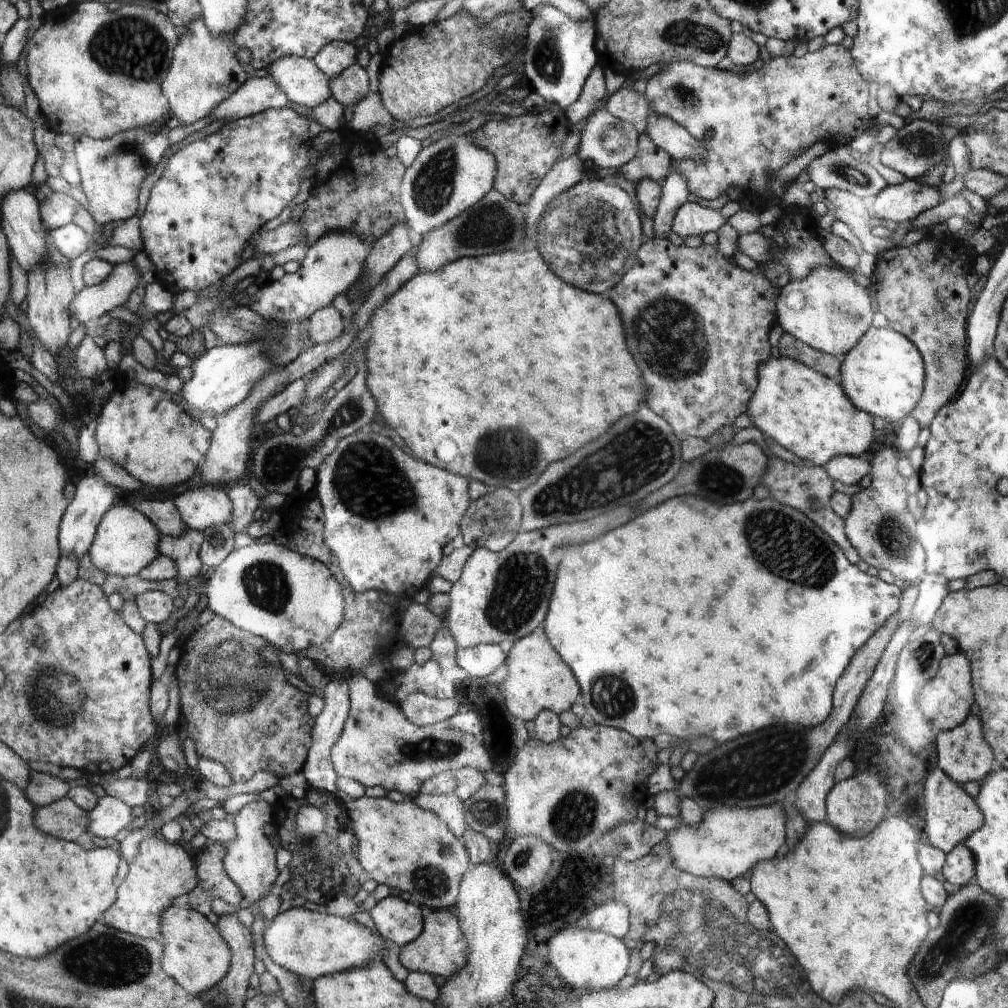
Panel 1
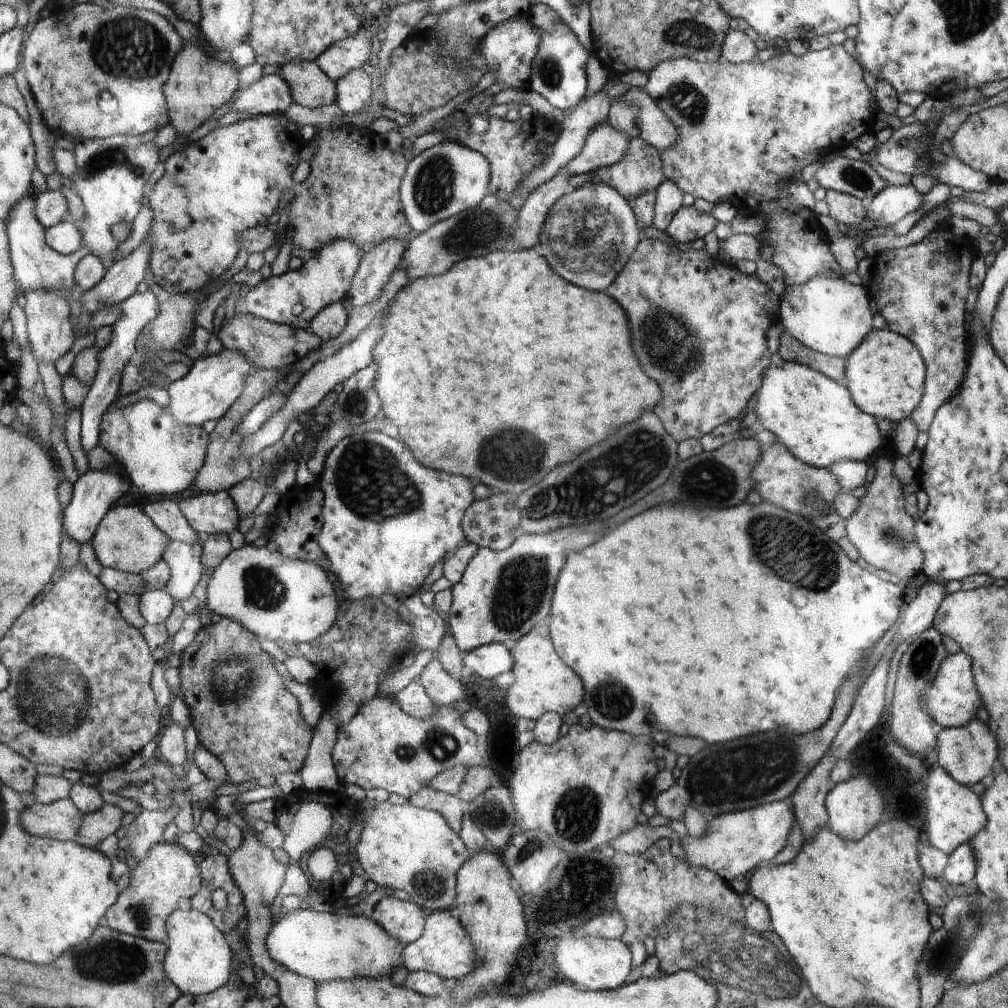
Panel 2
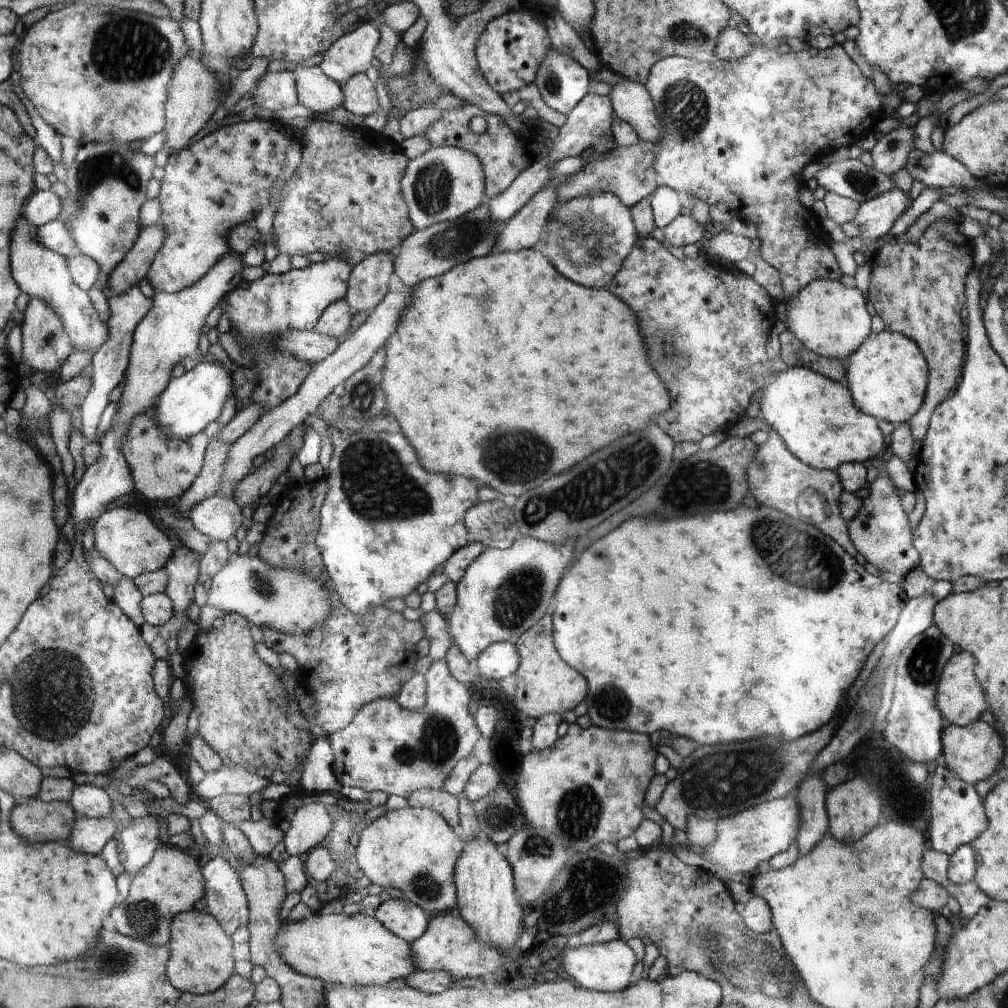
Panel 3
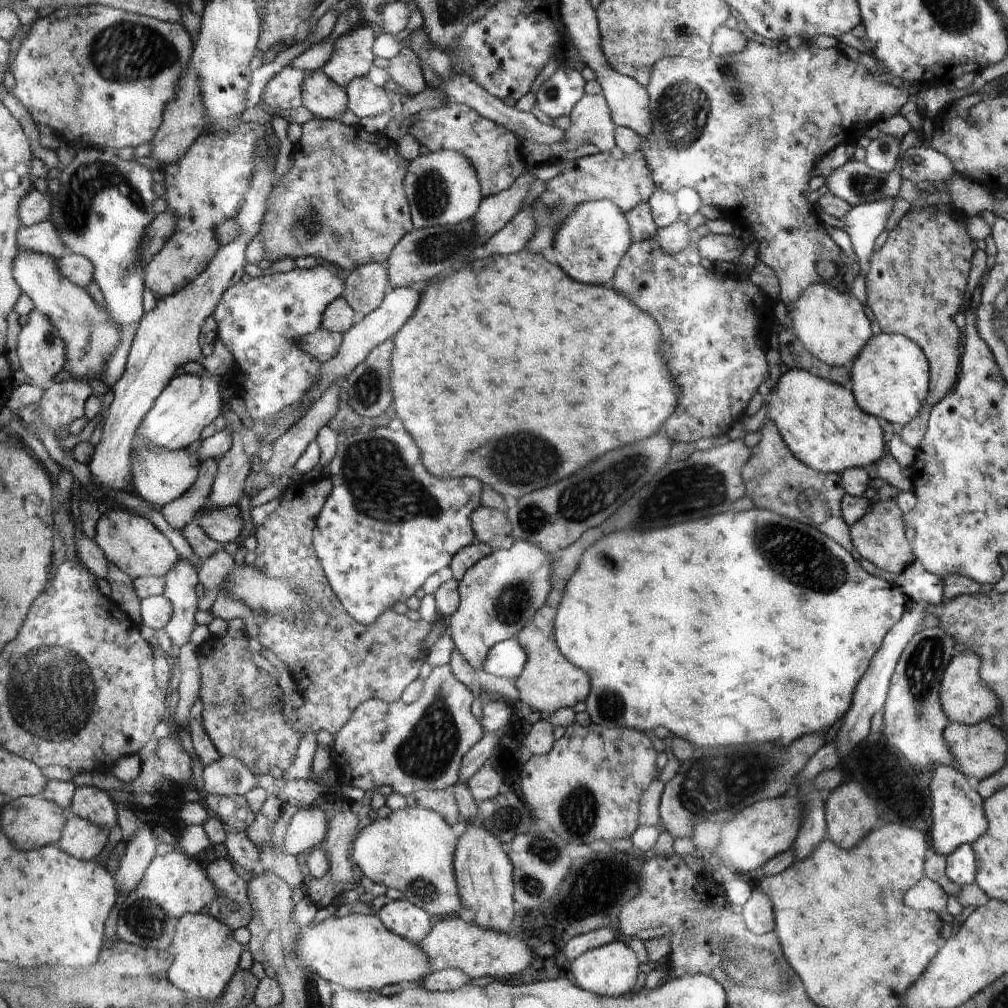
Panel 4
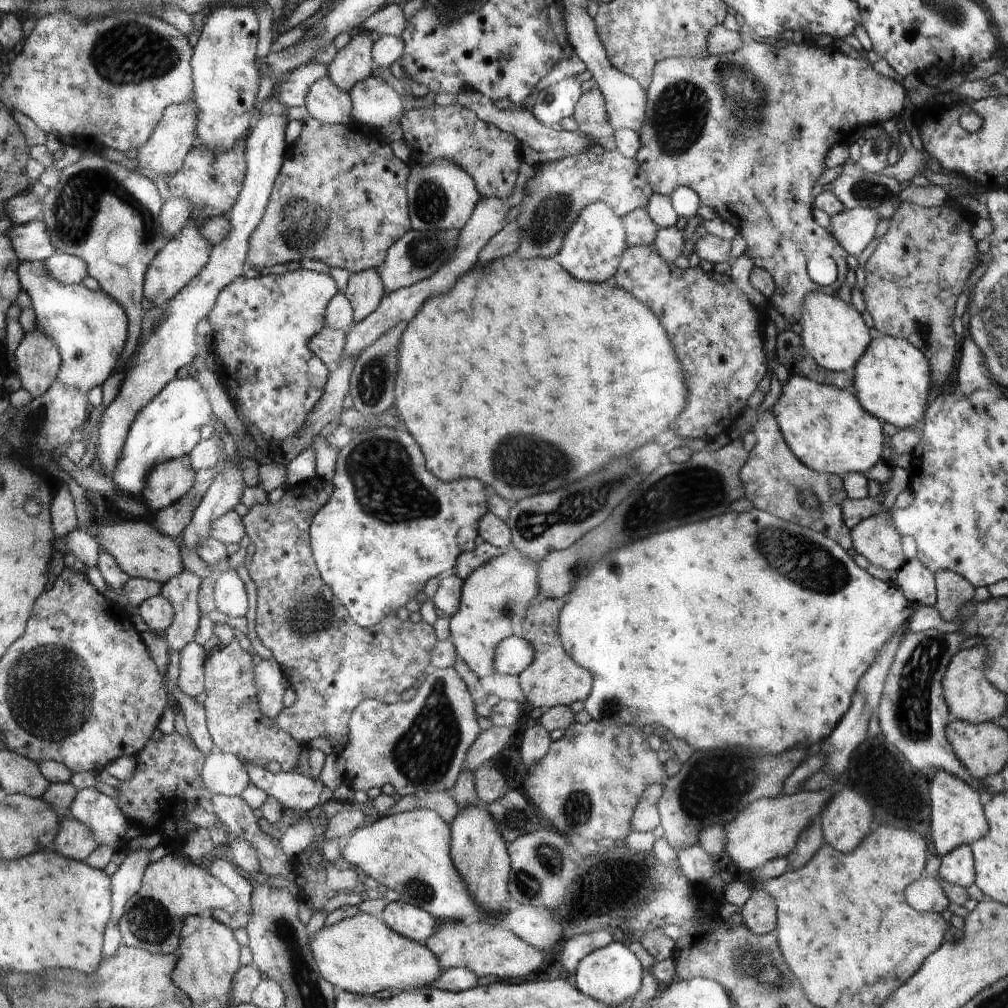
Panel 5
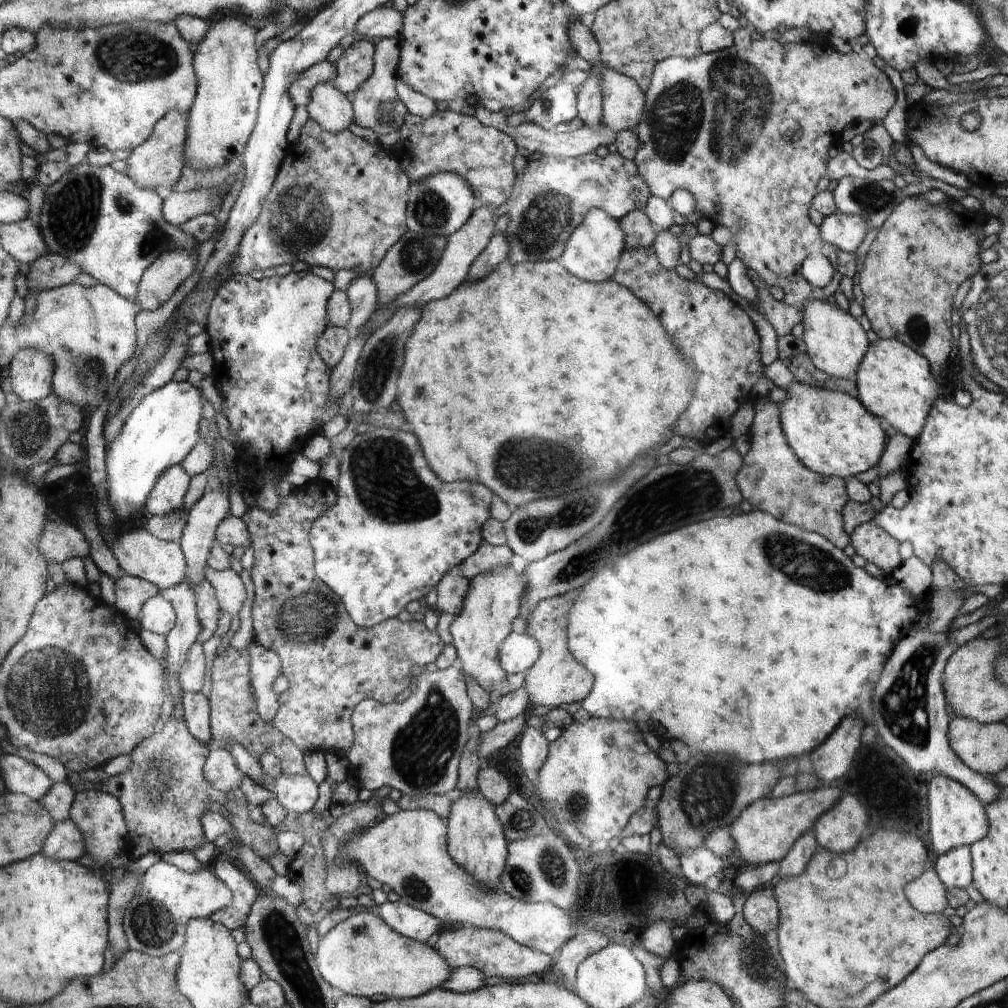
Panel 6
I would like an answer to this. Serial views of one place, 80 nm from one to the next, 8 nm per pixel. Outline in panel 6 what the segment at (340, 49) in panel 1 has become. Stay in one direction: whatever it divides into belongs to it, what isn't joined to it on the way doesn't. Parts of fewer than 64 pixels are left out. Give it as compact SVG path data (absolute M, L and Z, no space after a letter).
M362 38L345 48L334 64L336 72L332 83L347 96L353 92L373 73L373 54L375 44L371 39Z

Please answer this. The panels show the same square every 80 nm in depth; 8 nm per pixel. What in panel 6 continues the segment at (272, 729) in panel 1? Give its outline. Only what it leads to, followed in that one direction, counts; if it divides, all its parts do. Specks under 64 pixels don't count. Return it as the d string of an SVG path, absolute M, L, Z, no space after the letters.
M227 647L222 654L217 654L212 664L212 691L207 698L210 705L210 726L215 746L224 748L229 743L238 743L248 752L254 752L258 758L269 751L279 760L282 774L307 774L306 757L304 752L289 738L276 730L270 722L264 722L258 713L258 703L251 685L251 658L247 649L238 650Z

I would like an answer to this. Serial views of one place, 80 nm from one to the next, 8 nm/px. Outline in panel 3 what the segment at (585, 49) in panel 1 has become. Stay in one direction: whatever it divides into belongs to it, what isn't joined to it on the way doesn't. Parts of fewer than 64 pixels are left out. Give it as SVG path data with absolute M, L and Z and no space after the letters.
M554 45L547 48L543 61L539 64L538 73L535 74L534 84L540 89L544 102L563 114L568 114L586 94L590 78L585 68L571 55L571 51L560 52Z

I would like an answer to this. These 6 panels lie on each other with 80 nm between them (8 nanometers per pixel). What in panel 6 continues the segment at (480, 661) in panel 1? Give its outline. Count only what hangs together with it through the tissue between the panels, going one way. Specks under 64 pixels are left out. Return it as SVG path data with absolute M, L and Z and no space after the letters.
M511 633L504 639L499 653L500 664L507 674L526 674L538 660L540 646L536 638L528 633Z

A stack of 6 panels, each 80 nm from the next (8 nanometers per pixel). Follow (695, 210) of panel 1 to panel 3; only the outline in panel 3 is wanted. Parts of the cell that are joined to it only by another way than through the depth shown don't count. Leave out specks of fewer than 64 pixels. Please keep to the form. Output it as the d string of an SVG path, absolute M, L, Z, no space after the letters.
M681 213L668 225L663 228L665 242L674 246L686 246L686 244L694 244L698 240L703 240L706 234L706 226L710 224L712 220L708 220L707 223L698 223L692 215L682 215Z

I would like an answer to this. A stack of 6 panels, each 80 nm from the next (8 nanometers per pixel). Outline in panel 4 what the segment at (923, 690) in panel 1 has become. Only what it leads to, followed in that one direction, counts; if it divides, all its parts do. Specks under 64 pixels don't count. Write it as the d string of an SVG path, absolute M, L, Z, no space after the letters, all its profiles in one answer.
M966 649L956 653L945 668L940 687L940 702L949 722L973 725L998 712L999 700L979 675L980 657Z

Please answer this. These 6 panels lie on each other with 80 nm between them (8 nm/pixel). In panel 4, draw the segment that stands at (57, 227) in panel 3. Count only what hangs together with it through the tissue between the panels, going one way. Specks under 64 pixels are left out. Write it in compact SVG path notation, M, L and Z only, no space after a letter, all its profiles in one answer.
M50 220L20 229L19 245L28 249L60 258L71 253L71 250L60 238L56 226Z

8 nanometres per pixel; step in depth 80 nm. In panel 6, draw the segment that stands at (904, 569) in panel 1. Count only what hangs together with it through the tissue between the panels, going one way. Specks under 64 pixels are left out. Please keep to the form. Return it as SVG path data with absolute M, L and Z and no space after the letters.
M874 521L860 524L850 537L855 554L882 568L886 575L891 574L901 565L902 561L898 553L900 543Z

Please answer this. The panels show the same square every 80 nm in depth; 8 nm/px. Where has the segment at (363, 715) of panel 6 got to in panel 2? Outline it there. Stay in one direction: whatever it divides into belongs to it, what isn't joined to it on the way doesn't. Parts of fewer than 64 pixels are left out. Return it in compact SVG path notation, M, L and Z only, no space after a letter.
M436 656L419 677L426 678L423 686L426 694L439 708L432 718L412 718L393 696L376 694L363 702L350 724L338 729L331 759L343 784L358 785L365 791L384 788L390 795L400 794L409 799L446 769L456 765L476 766L482 762L476 747L477 734L464 724L462 714L454 710L454 702L464 702L462 684L446 674Z

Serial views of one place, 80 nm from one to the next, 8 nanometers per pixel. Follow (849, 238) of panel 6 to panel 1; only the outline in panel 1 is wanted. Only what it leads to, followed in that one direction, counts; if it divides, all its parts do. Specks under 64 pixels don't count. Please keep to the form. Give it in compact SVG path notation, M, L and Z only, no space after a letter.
M906 179L897 185L887 184L880 191L874 202L874 212L878 218L908 223L921 212L935 207L940 200L938 187Z

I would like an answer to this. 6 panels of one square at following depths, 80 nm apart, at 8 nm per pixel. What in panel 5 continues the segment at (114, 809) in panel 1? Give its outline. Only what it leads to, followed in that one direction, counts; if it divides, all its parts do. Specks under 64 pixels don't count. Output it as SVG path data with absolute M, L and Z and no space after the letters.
M62 818L60 829L48 850L54 850L65 857L86 860L98 846L92 830L84 826L78 819Z

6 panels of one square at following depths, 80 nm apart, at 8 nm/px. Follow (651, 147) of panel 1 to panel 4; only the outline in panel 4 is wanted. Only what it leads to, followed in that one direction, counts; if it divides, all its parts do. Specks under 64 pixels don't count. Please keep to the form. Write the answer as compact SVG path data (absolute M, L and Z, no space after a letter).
M615 146L611 151L568 160L565 162L564 172L547 181L546 190L532 204L535 231L524 249L547 254L554 245L556 232L566 224L567 218L574 213L576 206L583 202L608 199L627 214L636 205L648 202L648 198L654 192L653 178L647 159L640 150L626 154Z

